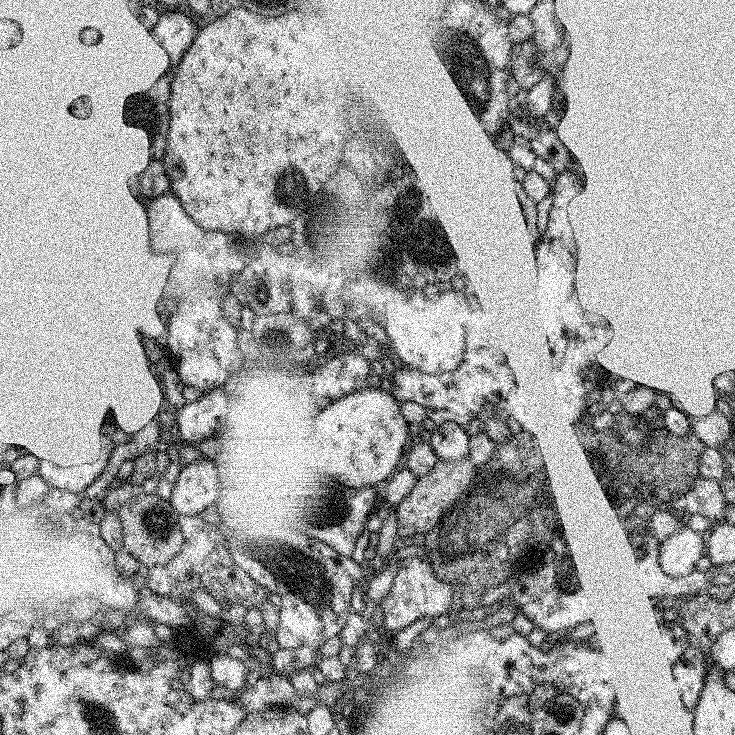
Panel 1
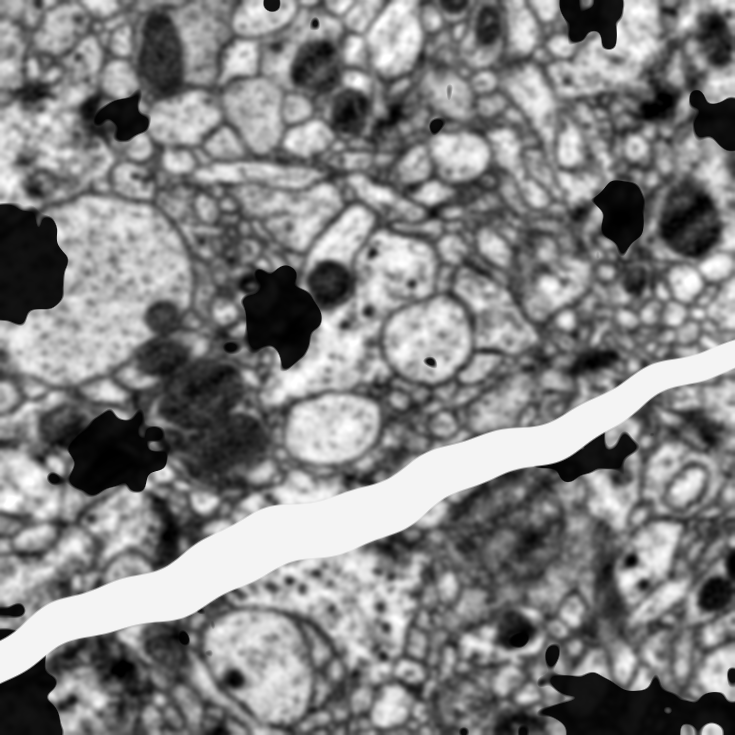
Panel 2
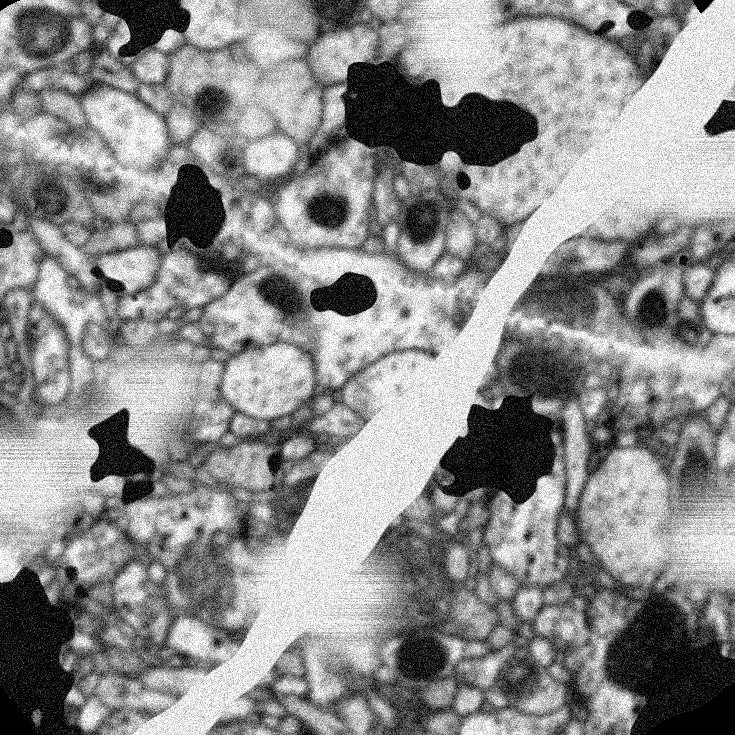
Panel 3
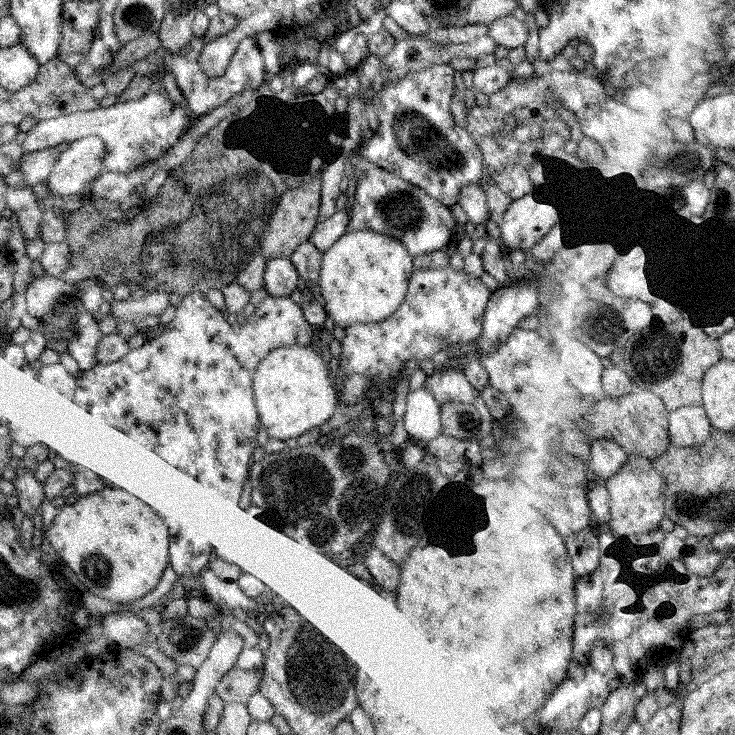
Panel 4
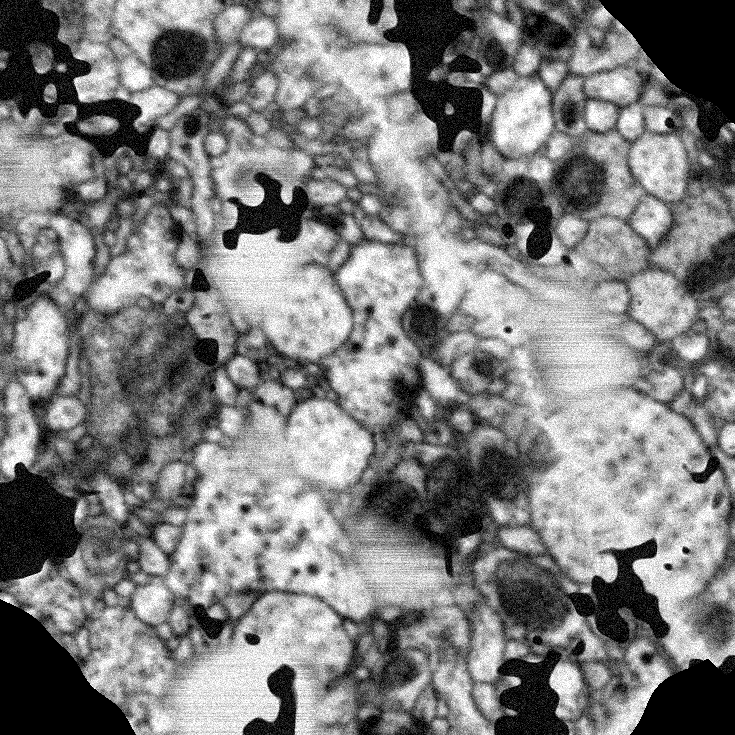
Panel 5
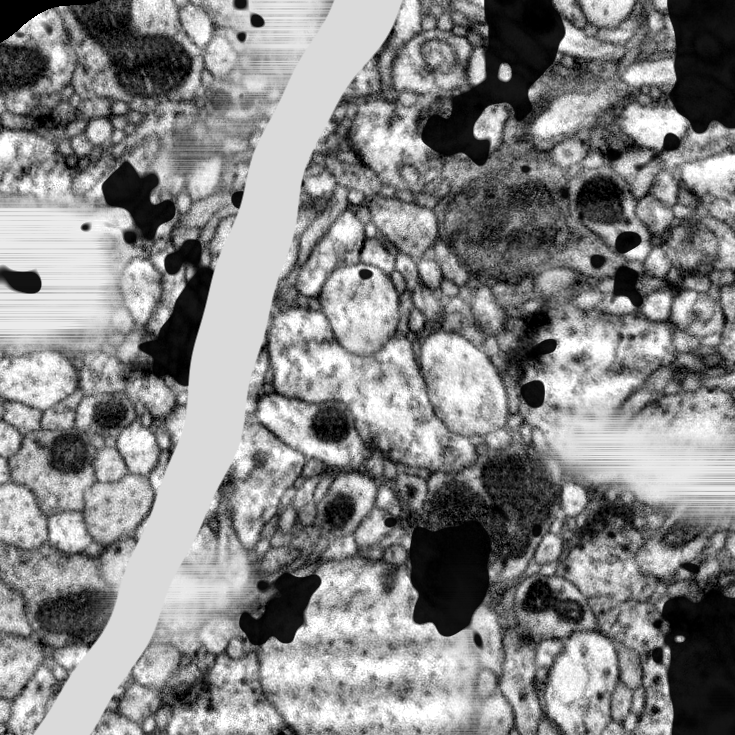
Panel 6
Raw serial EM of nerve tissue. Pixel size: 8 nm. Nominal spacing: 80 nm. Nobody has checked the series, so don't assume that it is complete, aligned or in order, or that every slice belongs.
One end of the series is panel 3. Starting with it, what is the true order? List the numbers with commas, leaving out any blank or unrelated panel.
3, 6, 2, 5, 4, 1

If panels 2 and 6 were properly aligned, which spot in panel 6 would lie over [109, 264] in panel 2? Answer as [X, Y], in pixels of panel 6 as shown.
[340, 642]

